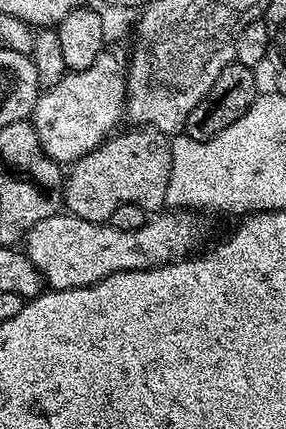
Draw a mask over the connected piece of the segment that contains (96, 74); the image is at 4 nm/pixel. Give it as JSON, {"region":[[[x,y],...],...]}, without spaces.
{"region":[[[104,52],[88,68],[65,73],[58,84],[39,93],[34,105],[32,125],[43,152],[53,162],[73,164],[101,146],[122,118],[126,94],[128,98],[127,75],[122,75],[121,60],[110,52]]]}

